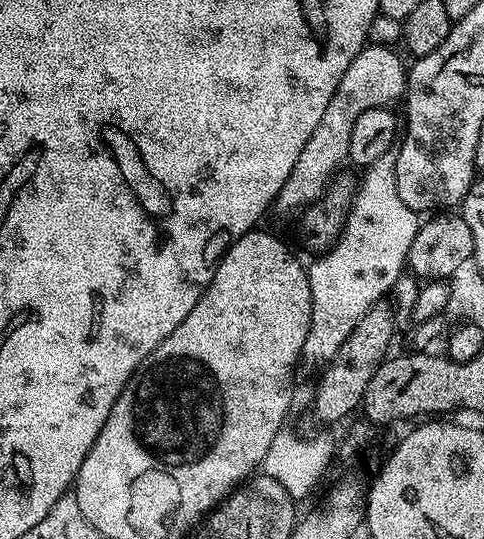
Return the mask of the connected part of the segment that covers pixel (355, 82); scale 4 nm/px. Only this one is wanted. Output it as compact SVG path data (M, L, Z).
M367 43L365 48L352 58L352 66L344 70L344 78L340 78L340 86L336 86L336 94L328 102L324 114L316 130L312 130L312 138L308 138L304 150L300 150L300 158L296 158L296 166L292 166L292 174L288 174L288 182L280 190L276 201L277 207L296 208L317 201L325 193L331 183L334 171L343 163L347 163L350 151L348 142L352 142L352 126L356 126L356 118L364 114L364 110L373 108L390 108L401 101L406 94L407 65L390 48L382 44Z

